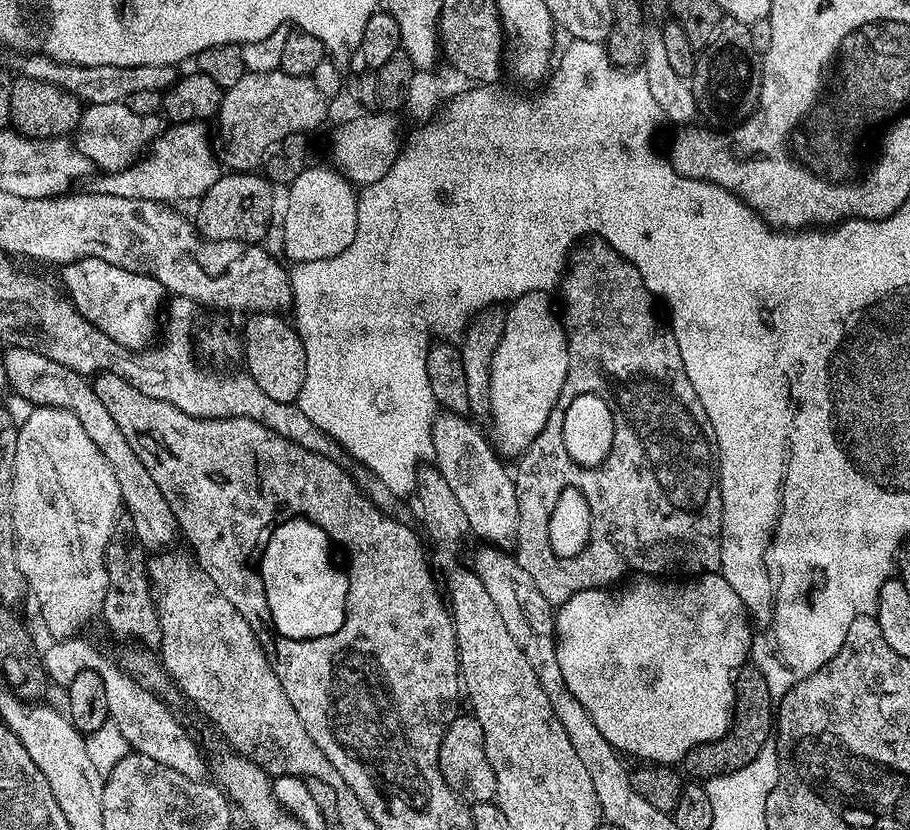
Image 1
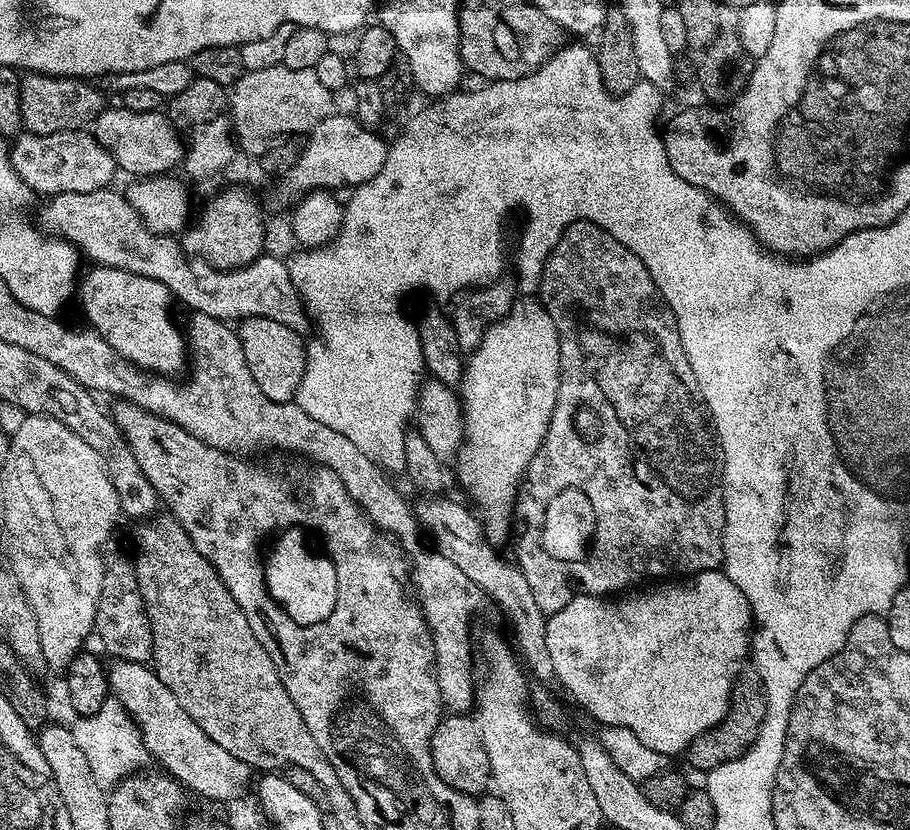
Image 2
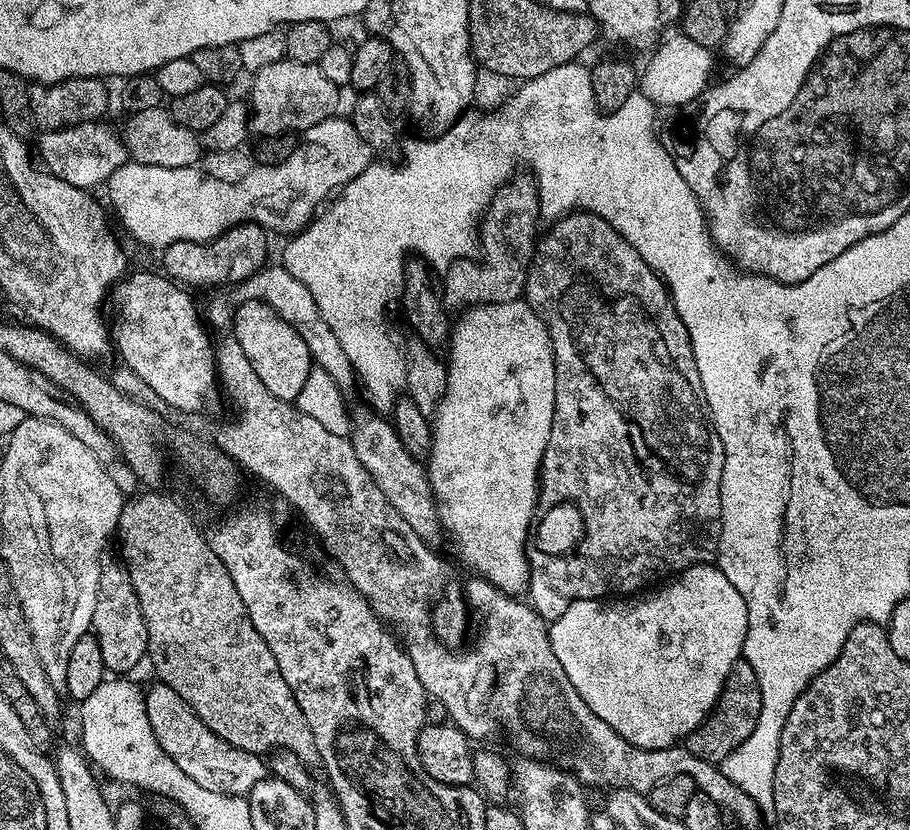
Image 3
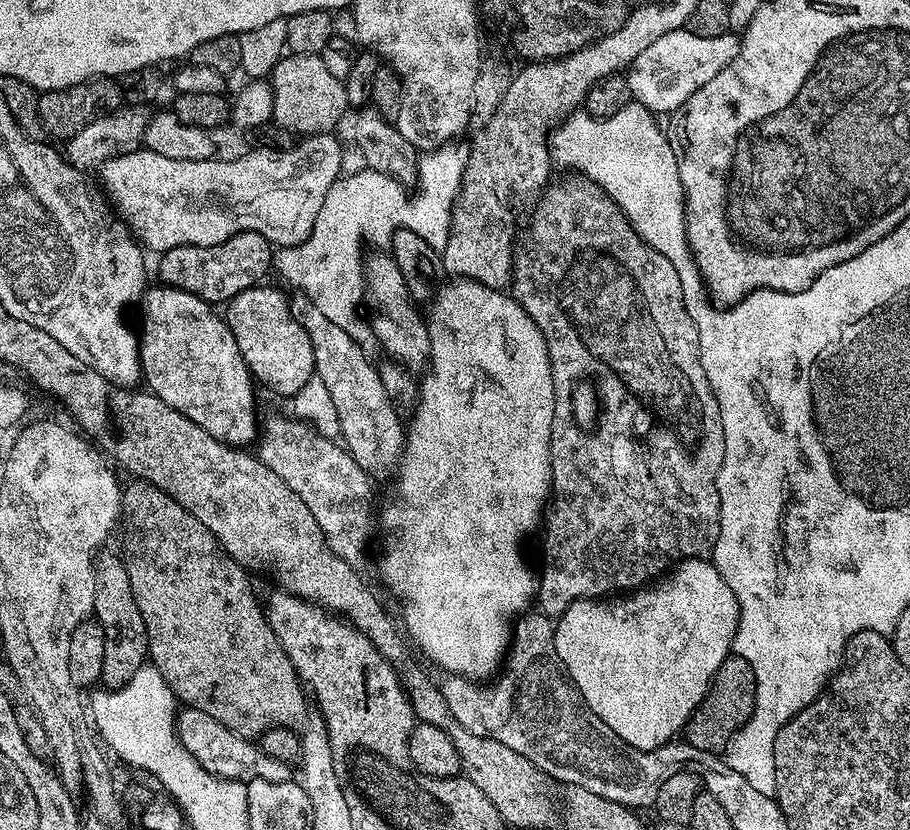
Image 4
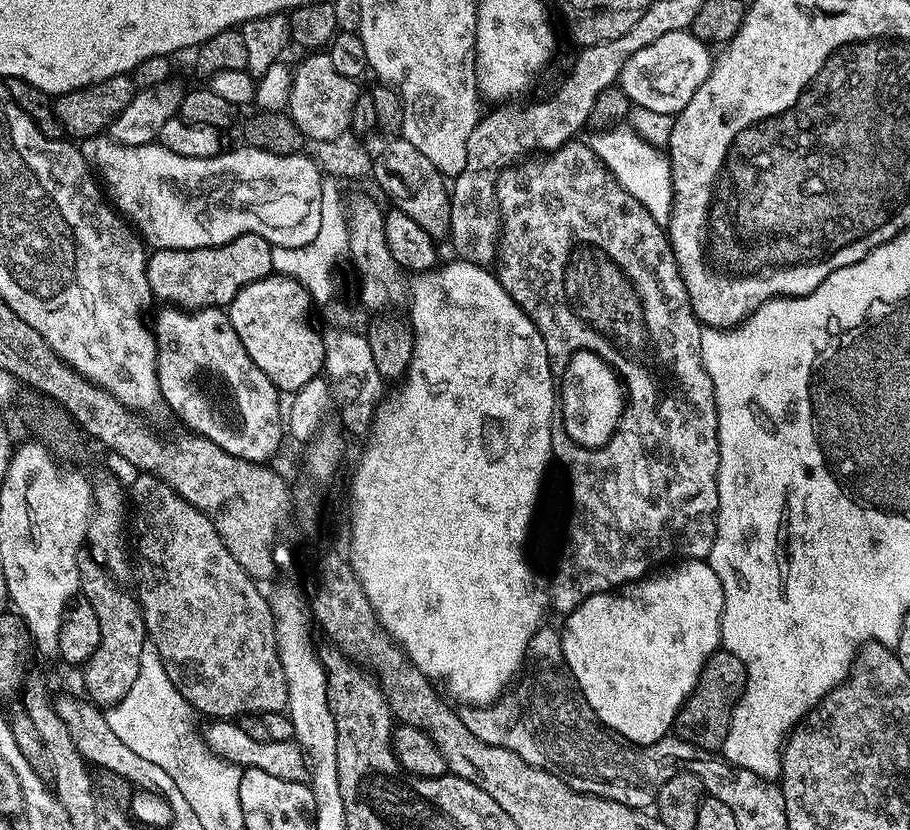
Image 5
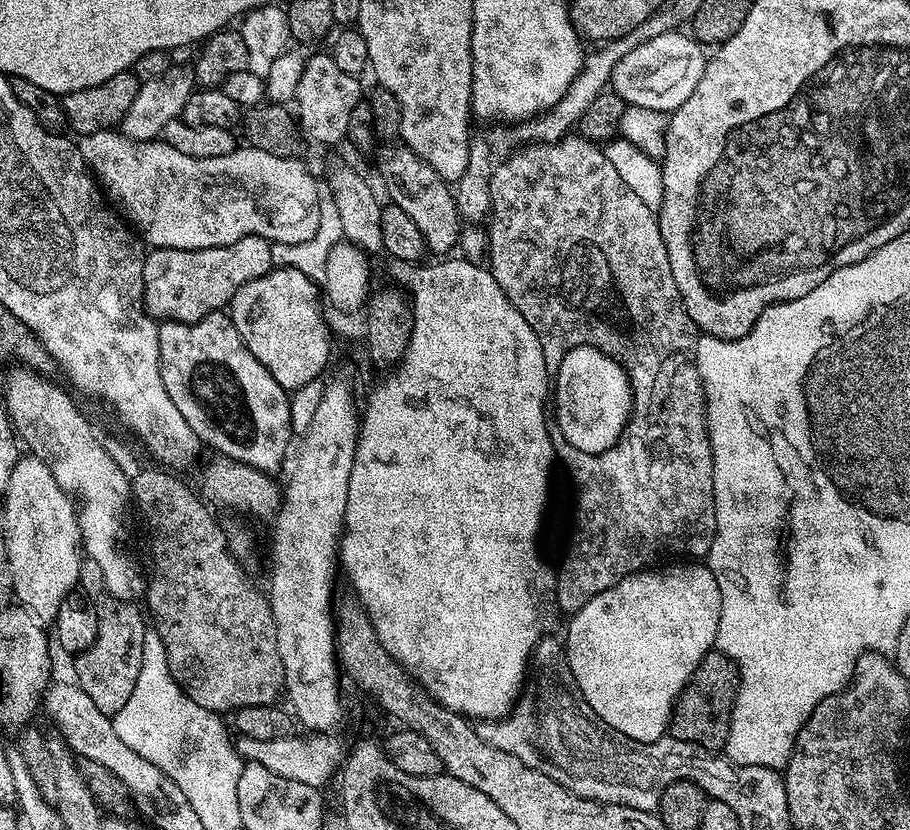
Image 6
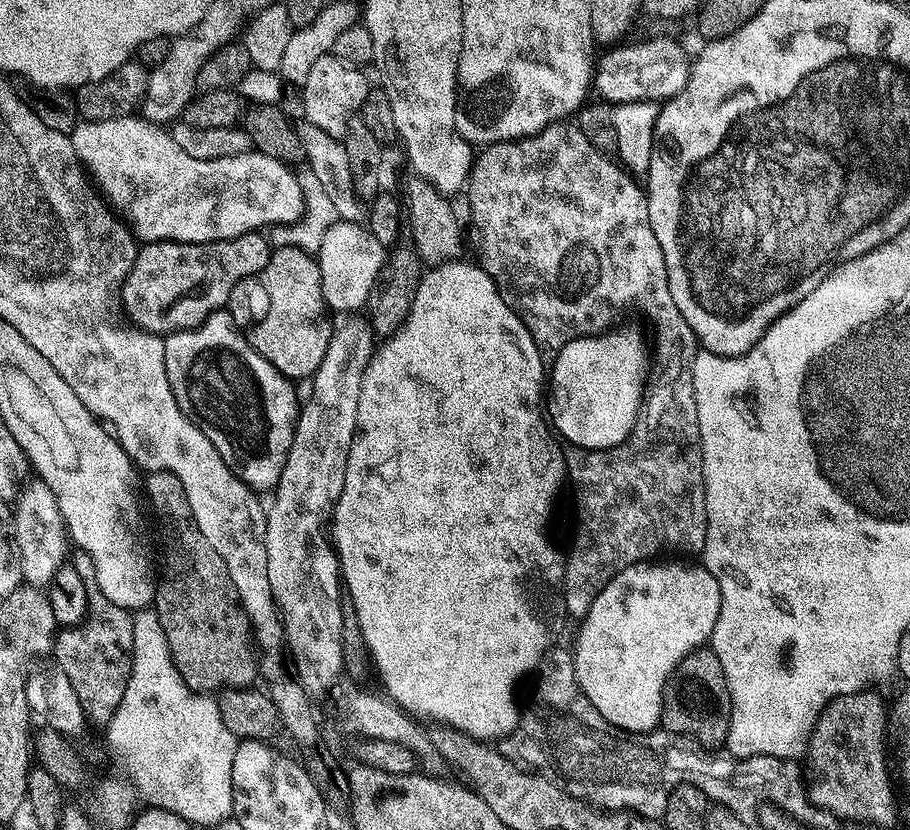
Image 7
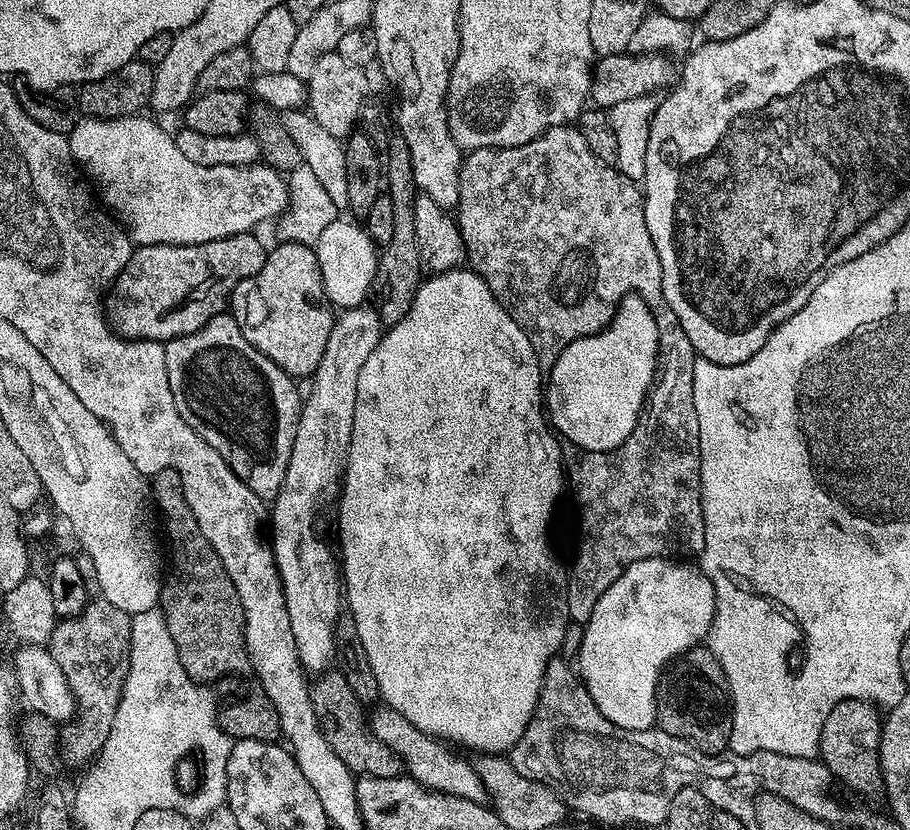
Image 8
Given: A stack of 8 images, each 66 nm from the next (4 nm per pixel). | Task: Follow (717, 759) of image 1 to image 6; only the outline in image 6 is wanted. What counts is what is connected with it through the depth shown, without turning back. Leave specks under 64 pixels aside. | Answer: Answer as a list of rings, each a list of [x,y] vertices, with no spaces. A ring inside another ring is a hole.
[[[718,650],[708,652],[697,666],[696,673],[676,698],[670,721],[671,735],[685,745],[697,744],[698,747],[709,748],[712,752],[718,751],[719,748],[721,751],[728,742],[732,711],[739,690],[740,672],[736,663]]]

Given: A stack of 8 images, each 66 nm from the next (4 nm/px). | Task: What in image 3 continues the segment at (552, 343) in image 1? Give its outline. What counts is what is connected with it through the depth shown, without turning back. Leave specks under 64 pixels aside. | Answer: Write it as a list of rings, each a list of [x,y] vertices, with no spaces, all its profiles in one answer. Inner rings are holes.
[[[521,298],[502,302],[501,304],[477,304],[469,306],[459,313],[460,316],[450,328],[446,345],[446,367],[448,381],[444,397],[436,405],[432,426],[432,450],[426,460],[428,485],[432,487],[432,495],[436,500],[436,508],[440,511],[440,522],[444,531],[456,543],[456,552],[460,560],[477,577],[486,579],[509,594],[520,594],[528,586],[528,533],[534,524],[536,515],[536,500],[540,497],[540,463],[546,450],[546,442],[550,442],[550,430],[554,422],[554,402],[556,401],[556,371],[552,357],[550,334],[538,318],[538,314],[529,306],[528,301]]]

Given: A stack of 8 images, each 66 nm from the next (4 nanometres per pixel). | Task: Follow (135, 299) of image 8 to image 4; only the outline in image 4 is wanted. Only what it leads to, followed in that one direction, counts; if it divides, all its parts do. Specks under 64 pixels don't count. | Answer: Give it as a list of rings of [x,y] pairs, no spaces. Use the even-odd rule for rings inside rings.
[[[239,232],[226,238],[226,242],[209,248],[183,244],[174,250],[159,253],[158,260],[160,276],[164,279],[161,281],[167,287],[186,290],[213,306],[219,306],[242,294],[242,290],[257,287],[263,281],[260,279],[273,271],[274,248],[262,234]]]

